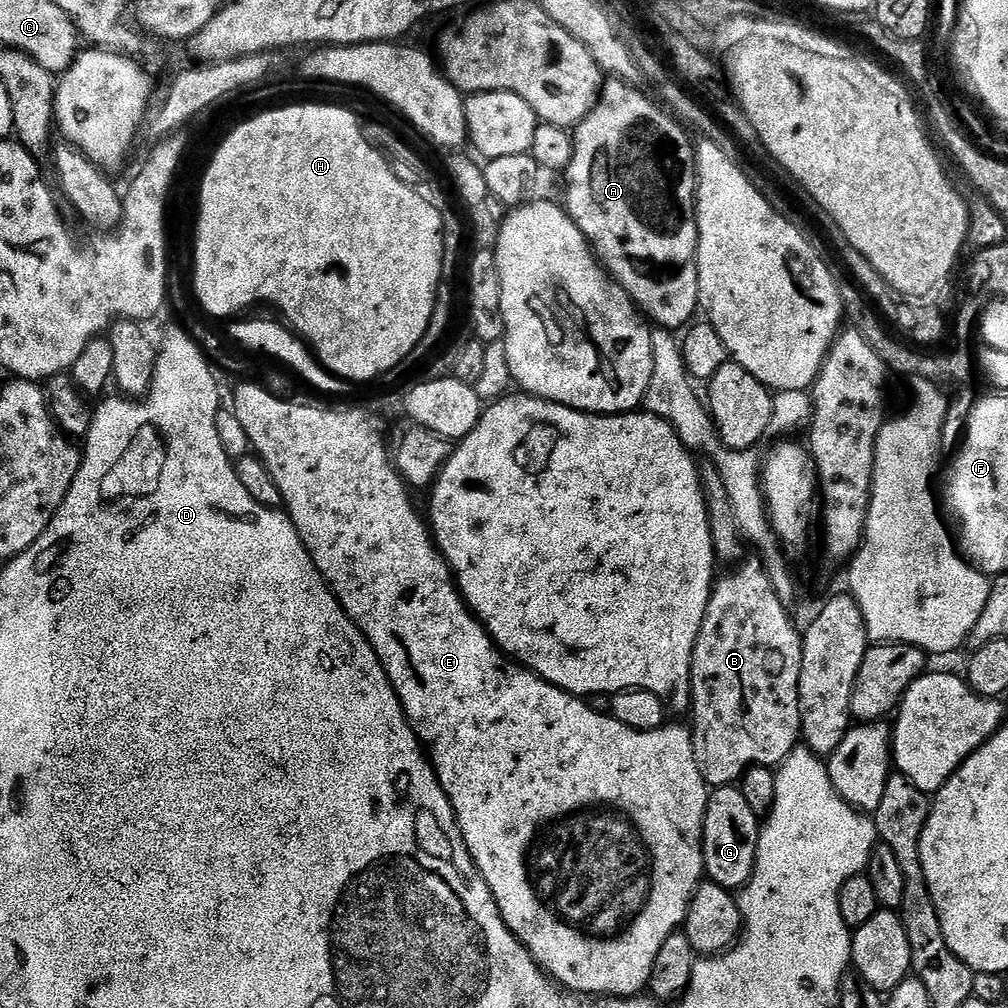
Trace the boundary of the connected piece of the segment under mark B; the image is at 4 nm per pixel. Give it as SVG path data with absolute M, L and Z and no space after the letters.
M748 560L712 585L708 613L692 655L692 745L698 770L709 789L735 785L750 768L771 768L784 763L801 739L799 672L802 670L801 633L788 617L785 601L778 598L765 565Z

